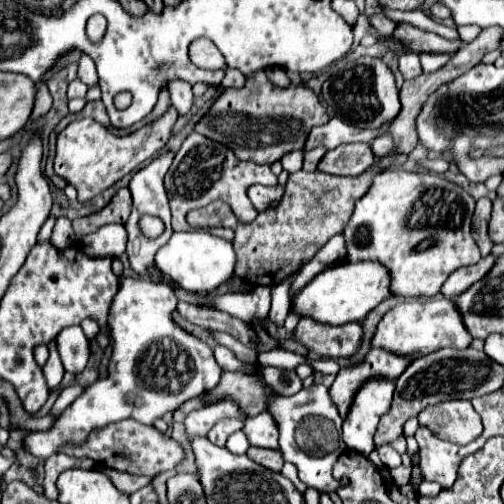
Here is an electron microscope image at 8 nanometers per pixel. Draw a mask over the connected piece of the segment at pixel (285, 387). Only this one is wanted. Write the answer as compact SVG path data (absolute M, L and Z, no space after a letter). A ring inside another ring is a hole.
M263 366L263 378L267 384L271 384L277 394L281 396L293 396L303 388L301 378L295 374L295 370L283 370L275 366Z

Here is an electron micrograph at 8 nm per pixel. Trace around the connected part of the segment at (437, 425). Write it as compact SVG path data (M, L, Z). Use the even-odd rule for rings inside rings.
M469 400L439 402L421 410L417 418L419 424L427 426L437 438L459 446L473 442L483 432L481 416L473 410Z

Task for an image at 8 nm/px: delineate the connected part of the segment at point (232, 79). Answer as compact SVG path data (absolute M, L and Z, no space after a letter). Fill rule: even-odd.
M227 70L227 74L225 74L225 78L223 78L223 82L221 82L221 86L223 88L241 88L245 84L245 76L239 72L239 70Z

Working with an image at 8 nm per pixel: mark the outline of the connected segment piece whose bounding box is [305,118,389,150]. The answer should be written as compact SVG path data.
M331 118L327 124L317 126L311 130L305 148L317 148L317 146L325 146L327 150L339 146L339 144L347 144L347 142L371 142L373 138L387 134L389 130L389 122L385 122L385 126L381 126L381 130L361 130L355 126L345 124L341 118Z

